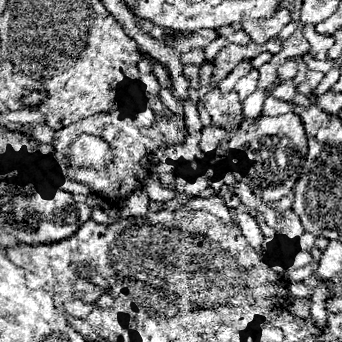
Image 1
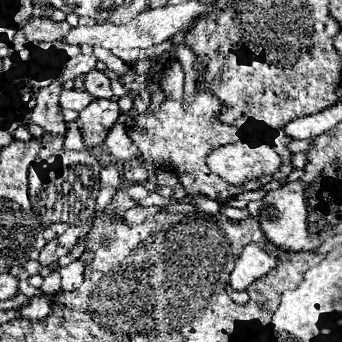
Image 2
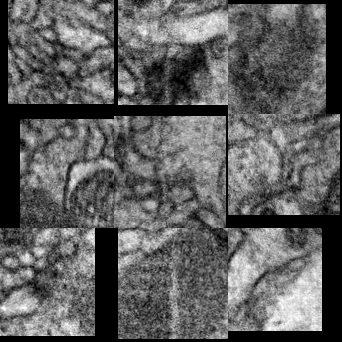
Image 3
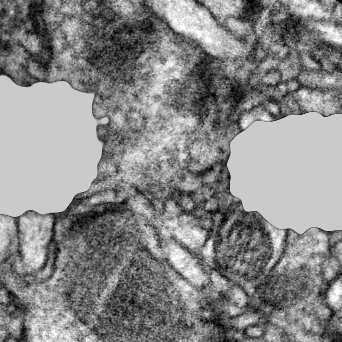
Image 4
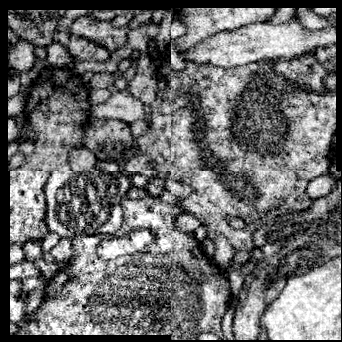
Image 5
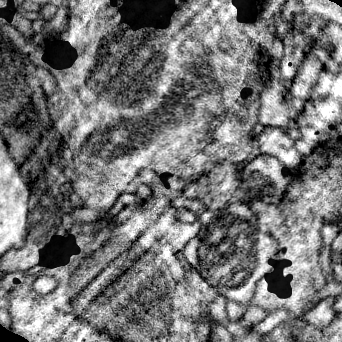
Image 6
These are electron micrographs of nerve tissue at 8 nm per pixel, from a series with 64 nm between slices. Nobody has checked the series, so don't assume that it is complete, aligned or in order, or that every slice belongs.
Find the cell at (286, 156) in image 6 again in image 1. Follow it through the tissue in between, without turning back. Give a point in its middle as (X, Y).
(227, 61)

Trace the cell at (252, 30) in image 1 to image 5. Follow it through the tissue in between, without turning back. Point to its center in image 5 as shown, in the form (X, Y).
(86, 51)

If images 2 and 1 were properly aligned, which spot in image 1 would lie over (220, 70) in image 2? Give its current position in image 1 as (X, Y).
(101, 69)

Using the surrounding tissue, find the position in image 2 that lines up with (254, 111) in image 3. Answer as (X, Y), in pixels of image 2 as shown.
(255, 91)

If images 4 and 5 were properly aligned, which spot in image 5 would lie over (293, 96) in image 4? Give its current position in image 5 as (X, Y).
(109, 64)

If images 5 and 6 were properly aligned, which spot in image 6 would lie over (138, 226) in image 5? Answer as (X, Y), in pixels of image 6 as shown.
(172, 240)

